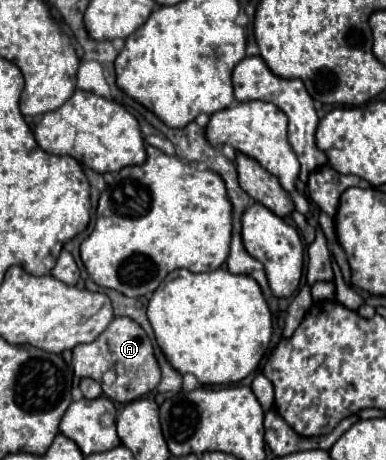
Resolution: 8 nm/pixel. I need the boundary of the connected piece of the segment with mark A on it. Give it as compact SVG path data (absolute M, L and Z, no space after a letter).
M114 318L110 322L110 326L94 342L78 344L72 350L72 366L76 377L92 378L100 384L102 384L102 376L106 374L106 370L112 368L116 372L116 380L112 386L102 384L102 390L110 400L122 402L122 404L128 404L136 398L150 394L160 382L160 368L158 368L158 362L154 358L150 338L130 318Z

